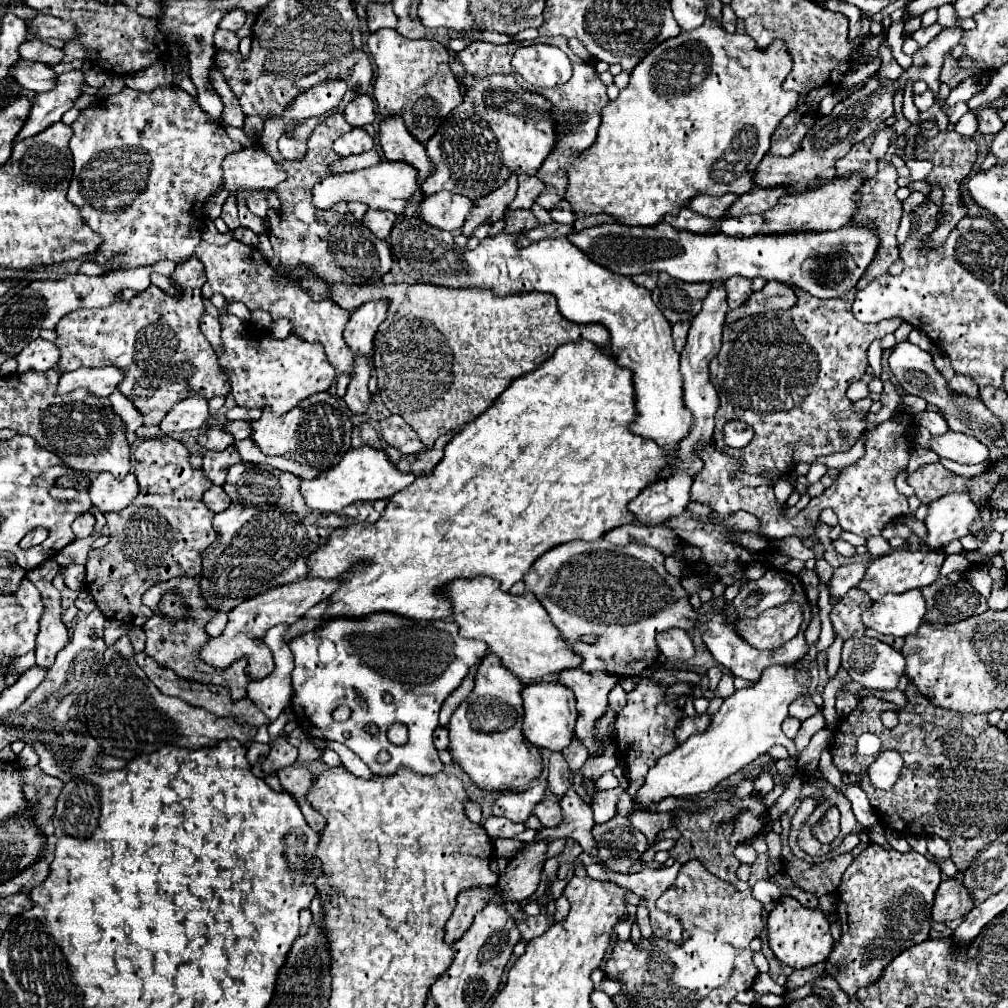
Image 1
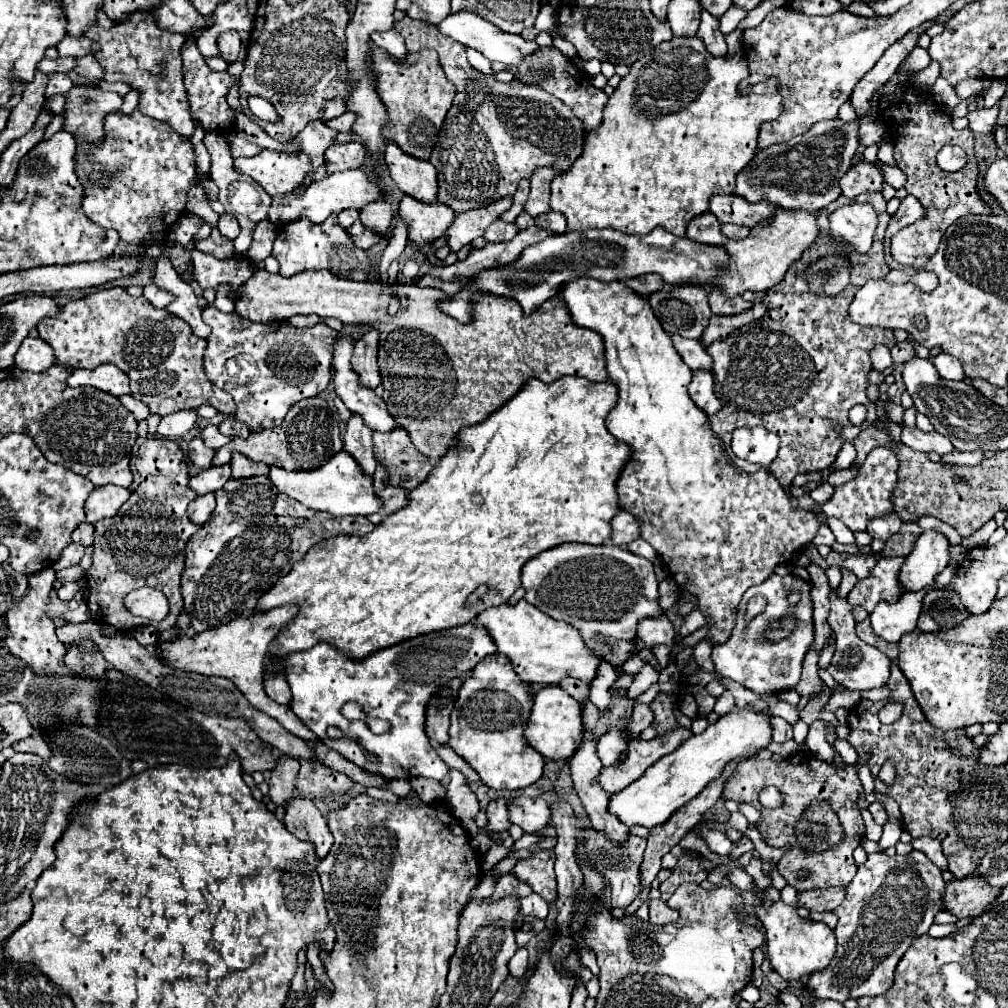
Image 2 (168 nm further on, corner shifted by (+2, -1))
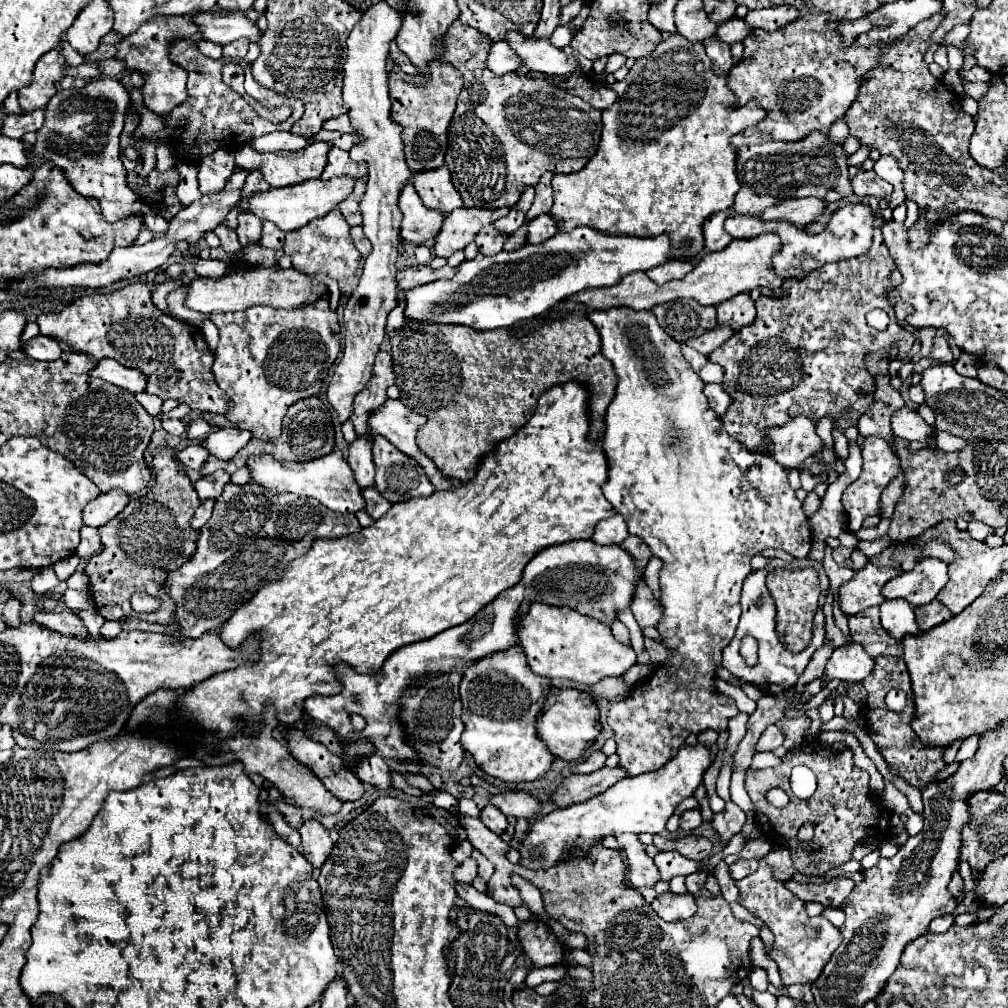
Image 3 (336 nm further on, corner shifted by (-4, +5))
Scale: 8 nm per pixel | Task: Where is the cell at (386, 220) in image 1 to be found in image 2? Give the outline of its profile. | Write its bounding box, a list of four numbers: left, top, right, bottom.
[349,221,381,249]

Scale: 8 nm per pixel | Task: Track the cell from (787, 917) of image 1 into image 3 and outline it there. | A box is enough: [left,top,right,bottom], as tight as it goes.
[737,865,841,987]

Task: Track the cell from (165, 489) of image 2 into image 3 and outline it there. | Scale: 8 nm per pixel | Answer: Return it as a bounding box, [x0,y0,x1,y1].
[85,449,201,623]

